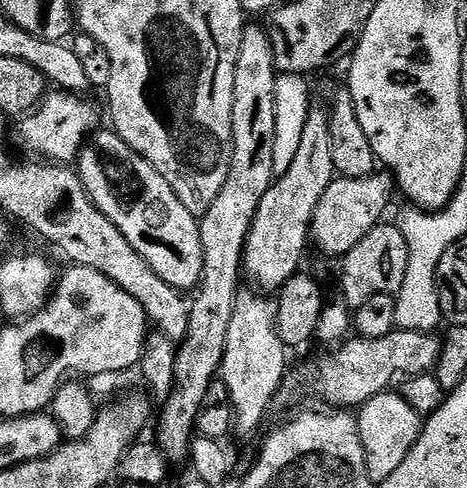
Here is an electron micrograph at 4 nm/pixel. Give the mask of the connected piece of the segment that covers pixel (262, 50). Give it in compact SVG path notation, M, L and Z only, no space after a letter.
M248 22L243 29L241 49L237 57L237 73L233 81L233 157L229 165L229 177L225 177L225 185L221 185L221 193L209 205L209 209L199 219L201 233L201 249L203 250L203 276L193 302L190 304L189 329L183 342L178 344L176 355L175 384L167 400L161 403L163 412L158 412L159 448L167 454L172 464L188 462L191 444L197 435L199 414L205 401L205 393L209 393L209 385L216 382L223 366L223 350L229 337L229 321L233 321L233 309L241 290L239 277L244 270L244 251L250 235L251 225L257 217L258 206L277 176L273 169L273 137L277 129L277 81L280 72L275 70L275 50L271 44L272 36L262 31L257 24Z

